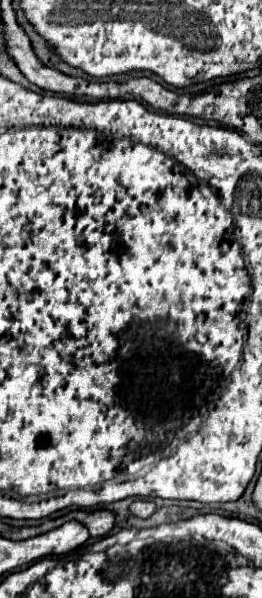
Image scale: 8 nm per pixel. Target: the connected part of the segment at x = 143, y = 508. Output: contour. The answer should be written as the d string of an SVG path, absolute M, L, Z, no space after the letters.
M136 499L136 501L130 505L130 513L136 515L136 517L142 517L142 519L150 517L154 511L156 511L156 503L152 503L152 501Z

